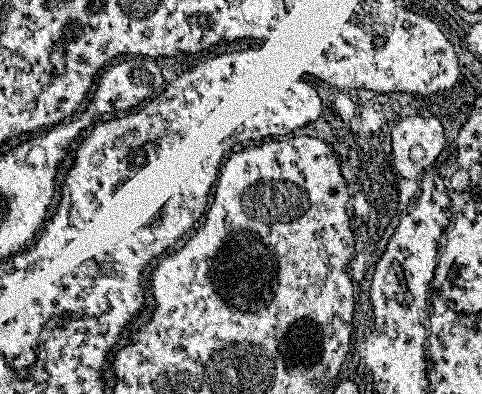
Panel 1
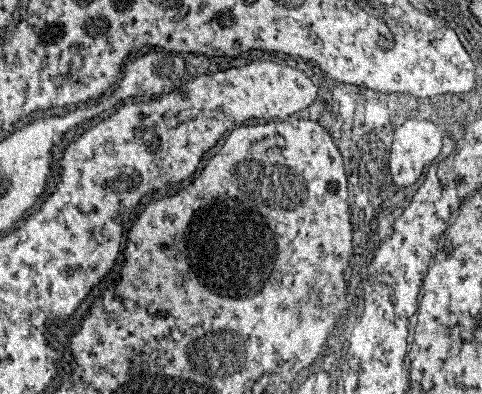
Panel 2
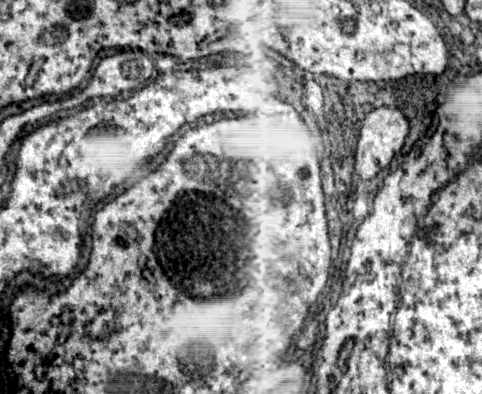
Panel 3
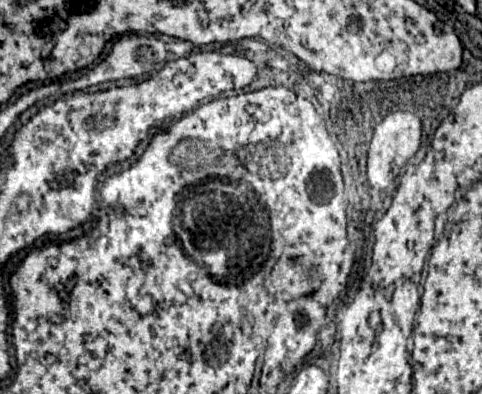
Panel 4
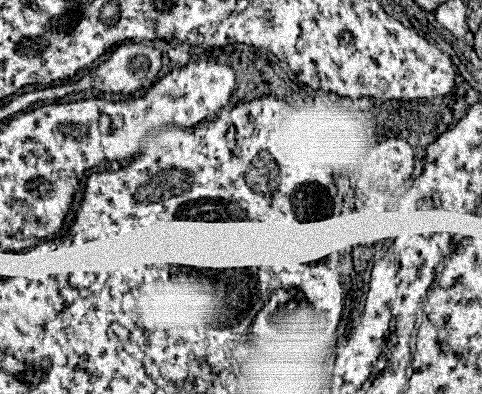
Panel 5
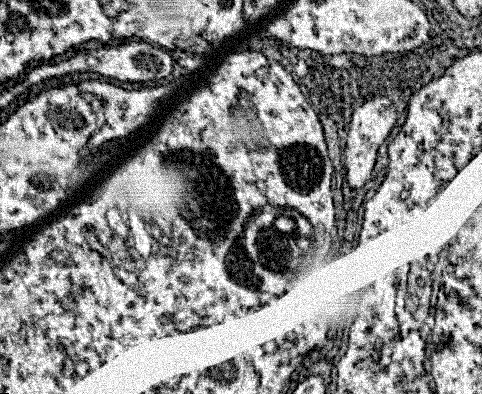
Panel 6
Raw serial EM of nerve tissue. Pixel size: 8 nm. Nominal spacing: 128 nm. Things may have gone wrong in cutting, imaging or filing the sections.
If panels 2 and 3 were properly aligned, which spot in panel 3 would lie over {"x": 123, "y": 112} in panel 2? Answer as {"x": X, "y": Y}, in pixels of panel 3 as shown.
{"x": 94, "y": 115}

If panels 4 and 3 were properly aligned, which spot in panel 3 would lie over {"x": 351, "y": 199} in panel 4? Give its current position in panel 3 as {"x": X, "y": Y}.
{"x": 333, "y": 199}

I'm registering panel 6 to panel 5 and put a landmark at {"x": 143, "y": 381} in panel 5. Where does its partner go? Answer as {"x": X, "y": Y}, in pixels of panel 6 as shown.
{"x": 134, "y": 311}

